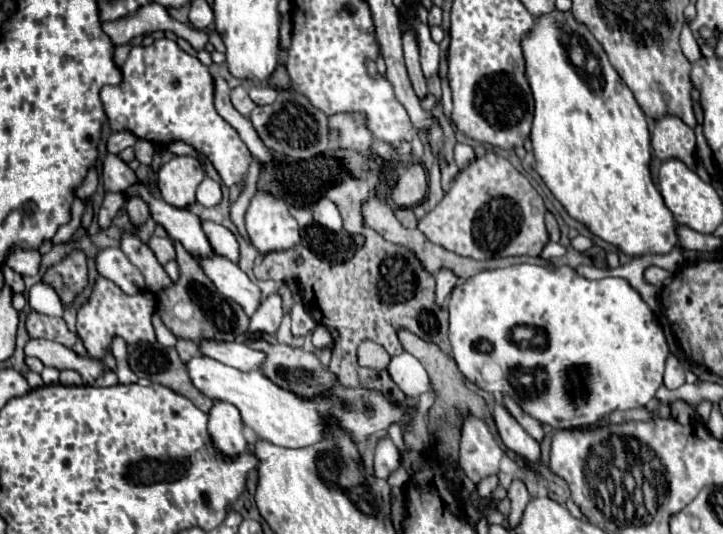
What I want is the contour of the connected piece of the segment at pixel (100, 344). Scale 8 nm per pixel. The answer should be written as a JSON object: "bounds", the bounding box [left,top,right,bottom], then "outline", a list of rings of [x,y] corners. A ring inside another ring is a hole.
{"bounds":[77,276,155,360],"outline":[[[99,276],[92,289],[89,300],[77,312],[77,335],[91,358],[103,360],[105,352],[111,348],[111,338],[123,336],[127,344],[131,342],[155,342],[155,330],[151,326],[151,314],[155,312],[155,298],[151,292],[141,292],[127,296],[119,287],[107,278]]]}

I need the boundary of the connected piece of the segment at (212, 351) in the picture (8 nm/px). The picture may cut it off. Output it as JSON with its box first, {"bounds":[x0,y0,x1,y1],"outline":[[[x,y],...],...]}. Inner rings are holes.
{"bounds":[197,340,265,370],"outline":[[[199,340],[197,342],[201,354],[227,364],[231,368],[239,368],[239,370],[257,370],[259,364],[265,360],[263,352],[251,350],[245,344],[239,342],[221,342],[221,340]]]}

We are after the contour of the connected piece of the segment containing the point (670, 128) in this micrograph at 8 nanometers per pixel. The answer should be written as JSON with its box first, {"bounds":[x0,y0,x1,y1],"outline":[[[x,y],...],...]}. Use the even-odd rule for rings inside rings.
{"bounds":[651,114,695,168],"outline":[[[665,114],[655,120],[655,128],[651,132],[651,146],[653,154],[659,160],[679,158],[689,168],[695,168],[695,134],[681,118]]]}

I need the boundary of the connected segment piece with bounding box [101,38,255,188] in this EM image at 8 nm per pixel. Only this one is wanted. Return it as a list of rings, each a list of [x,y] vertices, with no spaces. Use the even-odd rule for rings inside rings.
[[[159,38],[151,46],[133,46],[129,58],[123,64],[123,82],[119,86],[103,86],[101,102],[109,118],[109,126],[113,132],[129,130],[141,140],[149,140],[153,144],[167,146],[175,140],[183,140],[195,146],[219,172],[223,184],[229,188],[239,184],[249,170],[249,164],[255,160],[245,142],[237,136],[237,130],[225,122],[215,106],[213,106],[213,74],[211,70],[199,62],[197,56],[183,52],[177,42],[169,38]]]

